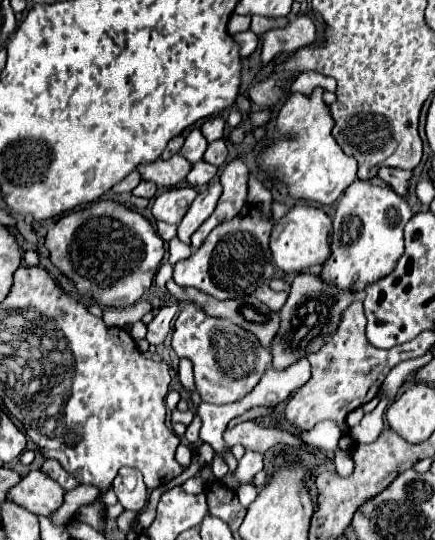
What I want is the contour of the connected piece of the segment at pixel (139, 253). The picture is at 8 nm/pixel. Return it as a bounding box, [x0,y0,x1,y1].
[45,200,165,308]

